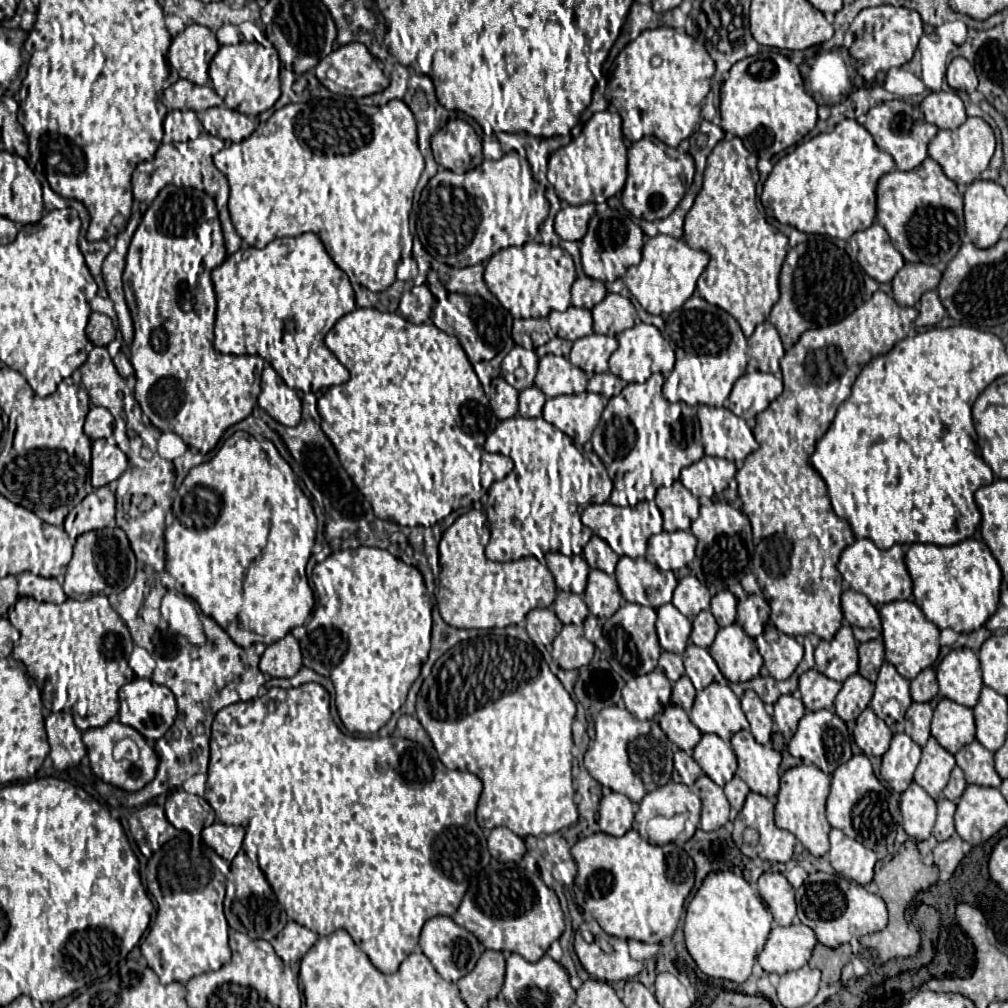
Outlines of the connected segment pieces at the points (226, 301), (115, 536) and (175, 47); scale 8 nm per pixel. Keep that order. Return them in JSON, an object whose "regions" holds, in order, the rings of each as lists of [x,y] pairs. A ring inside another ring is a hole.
{"regions":[[[[307,232],[295,238],[275,238],[263,250],[241,248],[217,266],[211,274],[217,301],[215,318],[215,350],[221,354],[259,354],[267,360],[285,384],[299,392],[319,392],[329,386],[345,384],[349,380],[347,368],[325,346],[325,334],[337,324],[339,318],[355,310],[353,288],[343,270],[325,252],[323,242]]],[[[103,528],[77,538],[73,558],[67,566],[63,590],[71,598],[71,590],[79,596],[91,594],[119,594],[123,592],[135,576],[135,556],[129,540],[121,528]]],[[[165,16],[165,22],[171,36],[175,36],[167,54],[171,66],[181,78],[193,84],[207,84],[209,64],[219,50],[216,35],[199,24],[189,24],[185,28],[183,20],[177,16]]]]}

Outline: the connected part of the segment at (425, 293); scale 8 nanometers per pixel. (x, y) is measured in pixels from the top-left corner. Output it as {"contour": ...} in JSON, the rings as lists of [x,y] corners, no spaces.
{"contour":[[[421,284],[421,286],[415,286],[401,296],[399,314],[413,324],[423,324],[431,318],[433,304],[435,304],[435,298],[429,292],[428,285]]]}

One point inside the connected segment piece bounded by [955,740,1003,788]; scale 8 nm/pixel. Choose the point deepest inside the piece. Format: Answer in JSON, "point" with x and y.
{"point":[977,763]}

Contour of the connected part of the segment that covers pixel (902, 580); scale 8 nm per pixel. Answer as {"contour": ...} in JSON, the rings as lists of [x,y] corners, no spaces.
{"contour":[[[859,538],[851,546],[847,546],[839,560],[839,572],[849,582],[849,586],[869,598],[875,608],[895,600],[909,600],[913,598],[913,580],[909,578],[905,566],[905,552],[901,544],[895,544],[889,550],[879,550],[869,538]]]}

